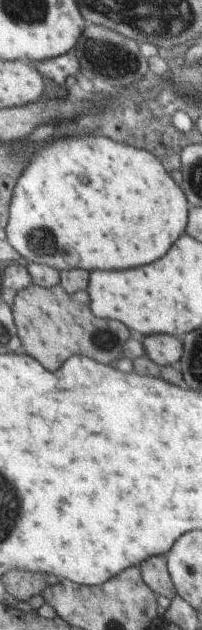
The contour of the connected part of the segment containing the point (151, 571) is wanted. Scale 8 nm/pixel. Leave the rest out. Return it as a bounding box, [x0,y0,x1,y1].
[141,555,177,600]

